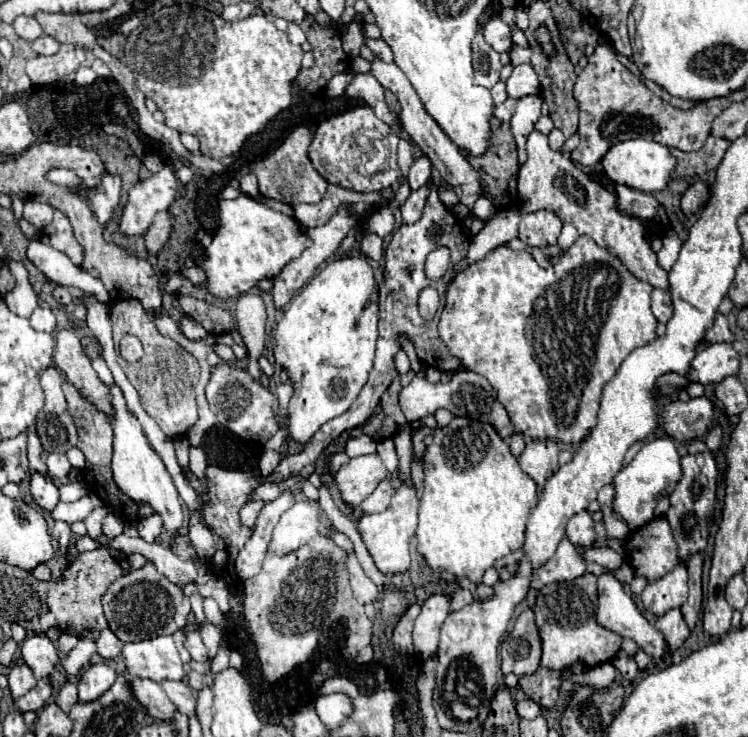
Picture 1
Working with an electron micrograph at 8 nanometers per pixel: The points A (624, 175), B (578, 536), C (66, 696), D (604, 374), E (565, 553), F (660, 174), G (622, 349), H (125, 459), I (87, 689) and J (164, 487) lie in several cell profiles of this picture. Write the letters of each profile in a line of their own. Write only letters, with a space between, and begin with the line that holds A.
A F
B
C
D G
E
H J
I

